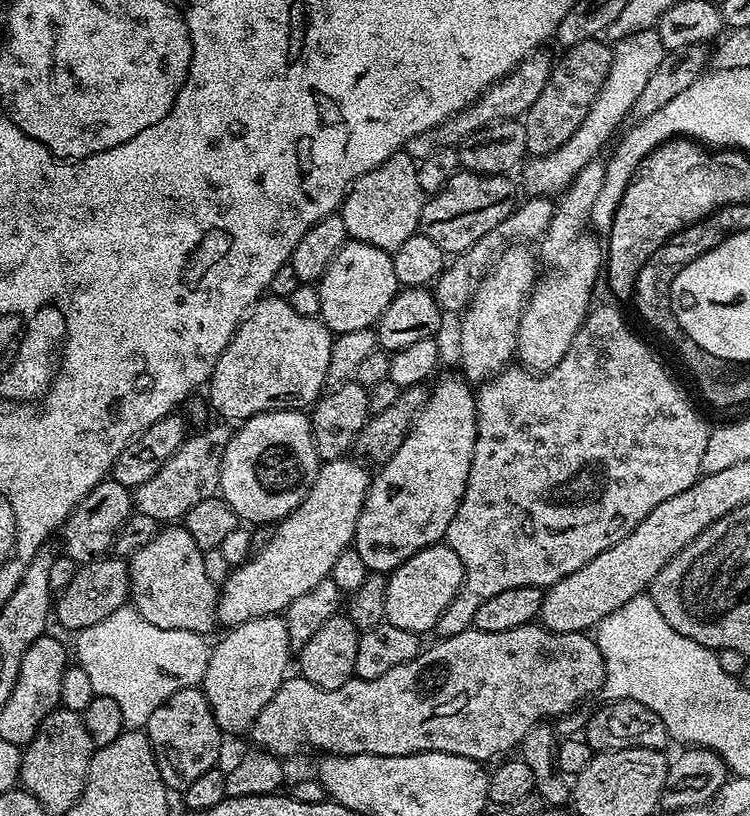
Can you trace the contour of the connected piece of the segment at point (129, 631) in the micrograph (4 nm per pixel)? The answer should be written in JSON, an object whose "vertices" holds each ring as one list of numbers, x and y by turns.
{"vertices":[[131,606,114,610,114,614,94,626,81,628,75,640,75,663,86,670,97,696,118,702,128,730,143,729,150,714,154,714,170,694,197,687,206,674,210,651,210,644,201,633,154,626,154,622,146,622]]}

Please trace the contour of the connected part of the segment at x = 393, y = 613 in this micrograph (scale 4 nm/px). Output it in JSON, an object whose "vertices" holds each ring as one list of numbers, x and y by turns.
{"vertices":[[446,542,432,544,429,548,418,550,414,558,406,558,402,566,387,573,384,620,398,626,398,630,417,634,431,633,438,618,442,618,450,602,454,602,463,587,462,558,458,558,458,554,454,554,454,550]]}

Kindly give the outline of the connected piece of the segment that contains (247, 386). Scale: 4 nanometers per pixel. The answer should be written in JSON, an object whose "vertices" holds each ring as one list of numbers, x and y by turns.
{"vertices":[[265,295,252,305,252,311,240,321,232,340,226,350,222,350,214,366,212,379,206,385,206,400,211,411,215,415,217,412,221,421,243,422,263,412,304,410,315,405,328,384,333,339,333,333,329,332,323,320,298,314,298,310,294,310,294,306,290,306,287,299]]}

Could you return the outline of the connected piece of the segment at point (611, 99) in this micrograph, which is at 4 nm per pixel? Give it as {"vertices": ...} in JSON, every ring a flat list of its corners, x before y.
{"vertices":[[654,30,630,34,615,41,610,74,606,74,606,82,598,98,590,106,590,114,586,114,582,126,578,126,572,137,562,146,558,146,558,150,545,156,533,156,523,165,524,184,532,191,529,193,533,197,548,198,563,192,578,174,578,170,582,170,588,162,601,155,600,151,603,150,604,143,615,134,616,127,628,120,628,111,630,106,634,106,634,98,638,98,638,94,642,94,642,86,650,82,650,74,654,74,658,62,662,62,665,51]]}

